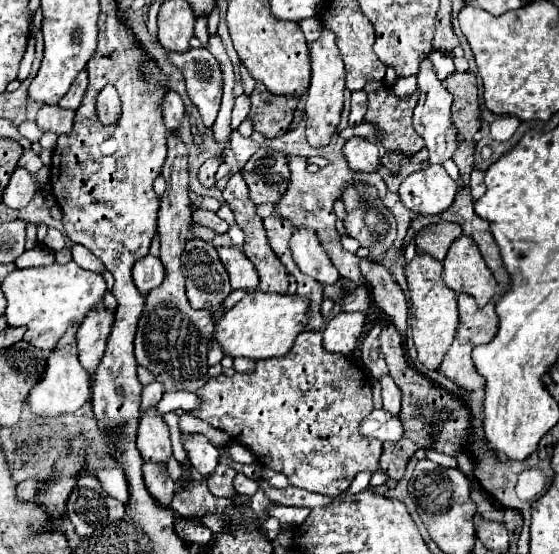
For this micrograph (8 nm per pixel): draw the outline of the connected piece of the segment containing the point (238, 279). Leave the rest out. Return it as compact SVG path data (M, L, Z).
M217 248L219 258L229 272L231 288L233 290L255 290L259 286L259 276L255 266L249 262L249 258L237 250L237 248Z

